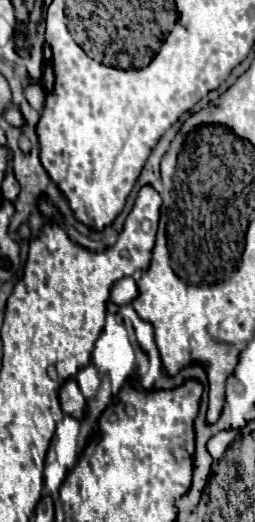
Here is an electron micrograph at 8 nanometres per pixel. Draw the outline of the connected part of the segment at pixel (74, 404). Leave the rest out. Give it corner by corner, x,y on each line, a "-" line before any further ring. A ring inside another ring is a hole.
68,380
62,388
60,388
60,406
64,410
64,414
82,420
86,414
86,398
82,396
80,388
76,386
74,380

